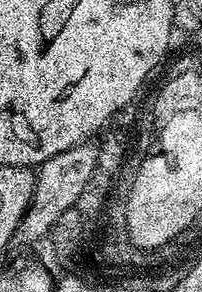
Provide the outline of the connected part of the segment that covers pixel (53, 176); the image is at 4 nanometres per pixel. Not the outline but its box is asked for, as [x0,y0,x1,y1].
[16,148,95,244]

